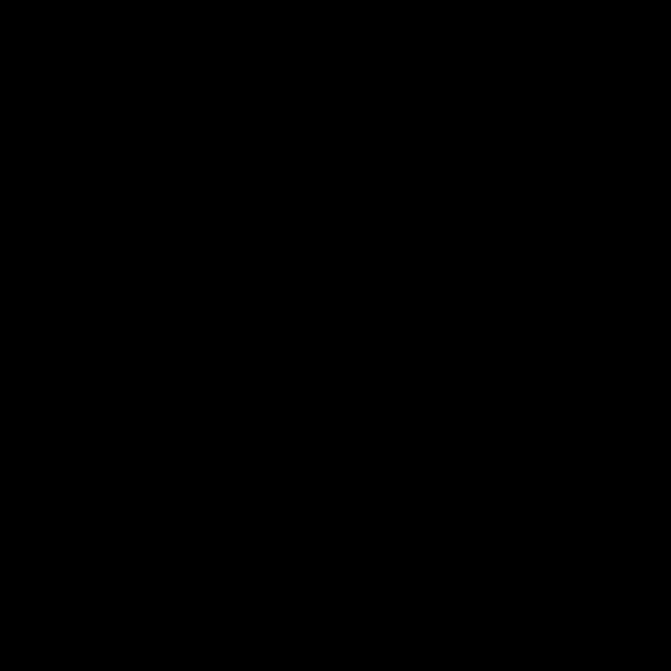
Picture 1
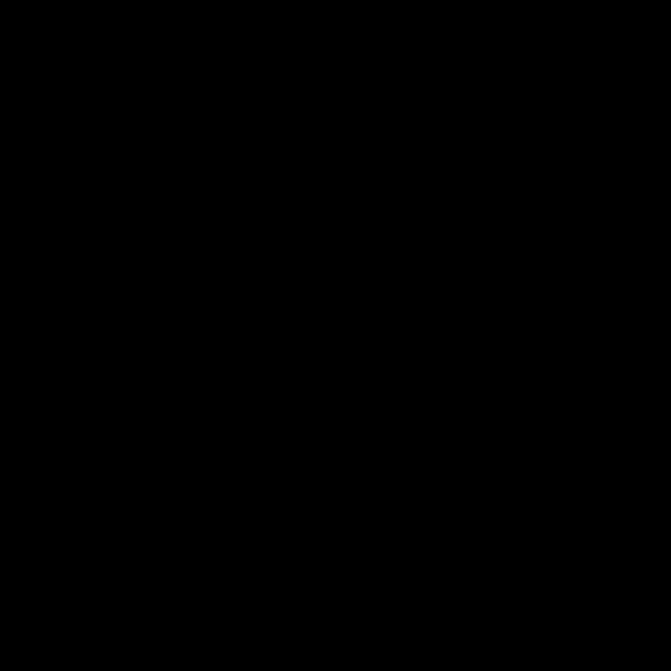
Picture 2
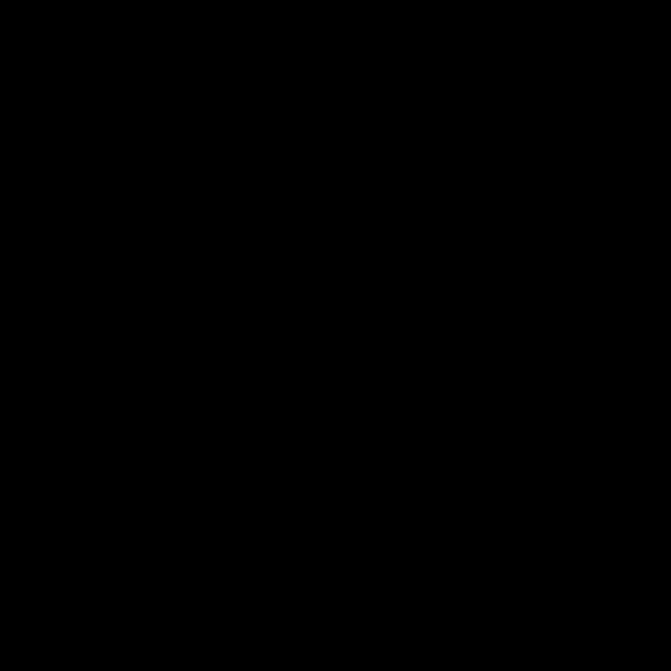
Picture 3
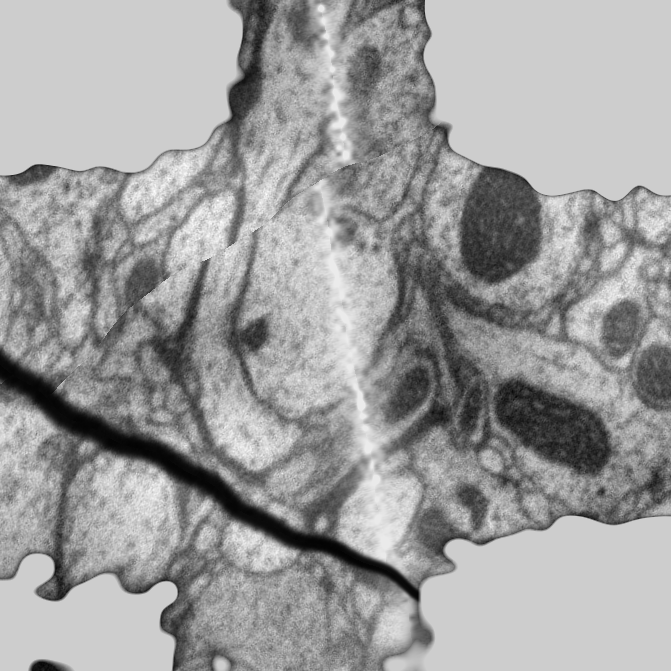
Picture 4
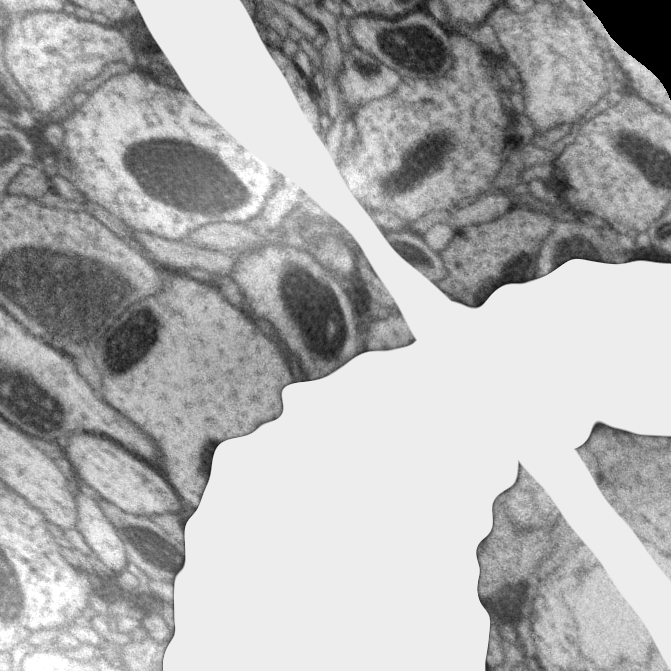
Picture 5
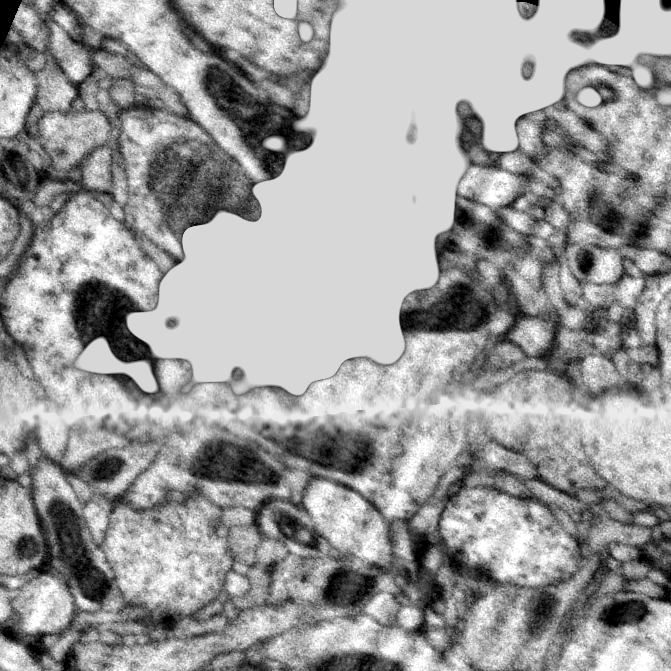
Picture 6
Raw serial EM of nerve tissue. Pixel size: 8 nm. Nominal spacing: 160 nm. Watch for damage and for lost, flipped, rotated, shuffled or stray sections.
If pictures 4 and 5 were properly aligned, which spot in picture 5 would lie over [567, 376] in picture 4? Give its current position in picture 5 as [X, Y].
[387, 123]

